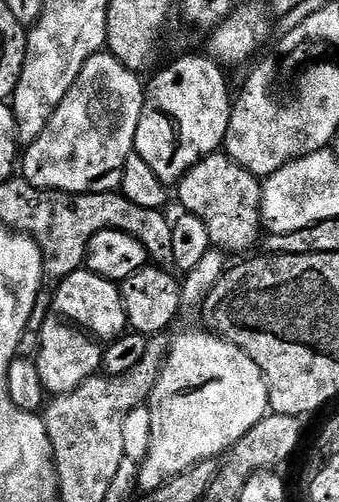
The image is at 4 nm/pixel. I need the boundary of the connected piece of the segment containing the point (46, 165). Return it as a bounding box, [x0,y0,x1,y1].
[21,52,145,194]

